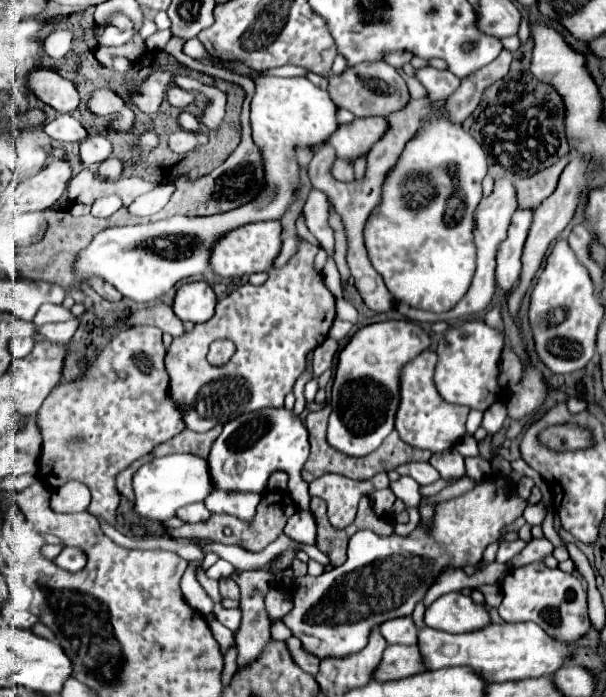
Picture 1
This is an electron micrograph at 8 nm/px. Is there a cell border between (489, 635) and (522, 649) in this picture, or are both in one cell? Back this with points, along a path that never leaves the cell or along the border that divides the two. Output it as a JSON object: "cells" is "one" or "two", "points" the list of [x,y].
{"cells":"one","points":[[499,641]]}

